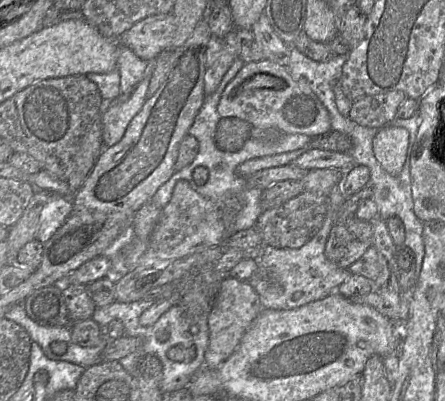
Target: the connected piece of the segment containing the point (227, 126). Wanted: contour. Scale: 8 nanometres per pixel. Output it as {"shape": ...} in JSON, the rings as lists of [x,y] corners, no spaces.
{"shape":[[[235,117],[220,118],[215,131],[215,145],[221,151],[237,152],[251,138],[252,128],[247,121]]]}

